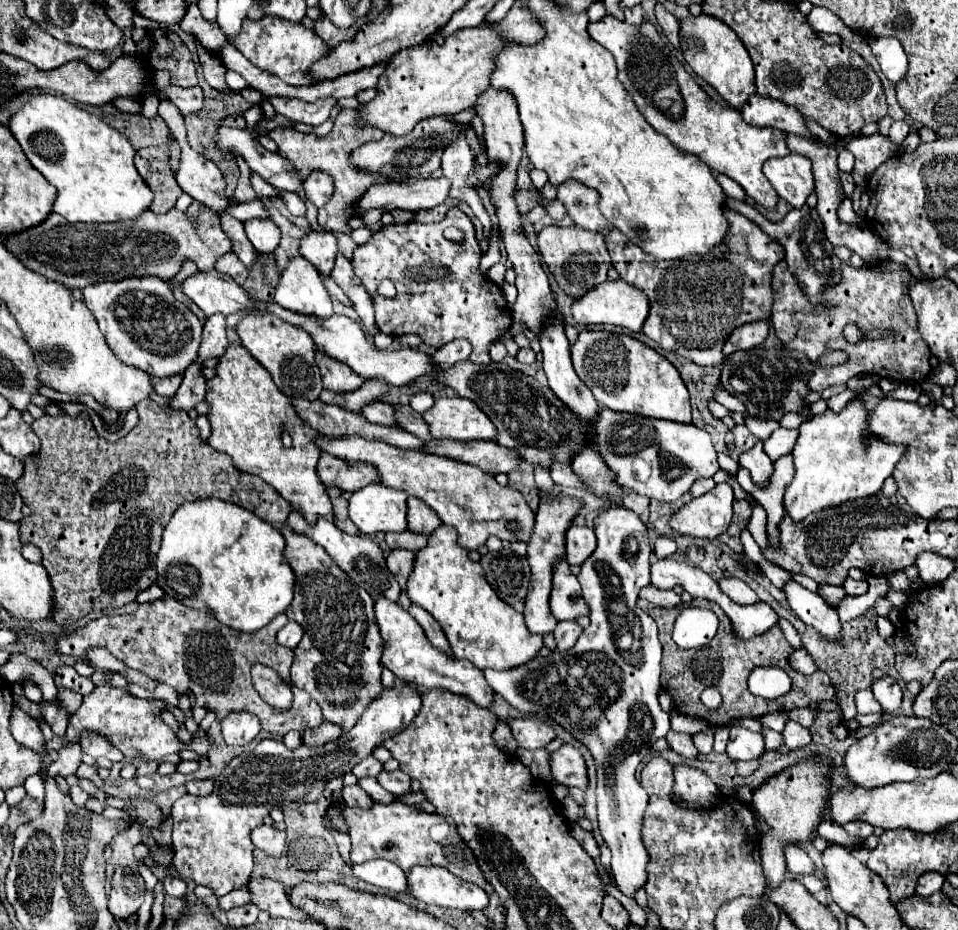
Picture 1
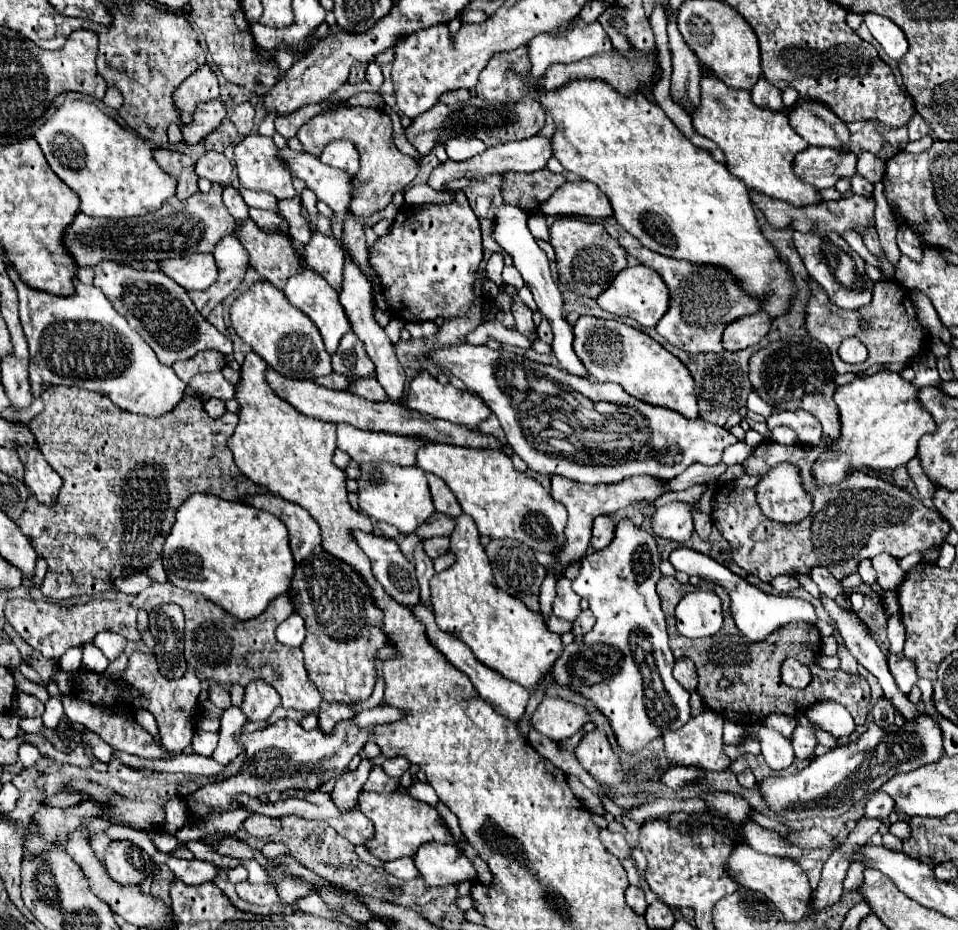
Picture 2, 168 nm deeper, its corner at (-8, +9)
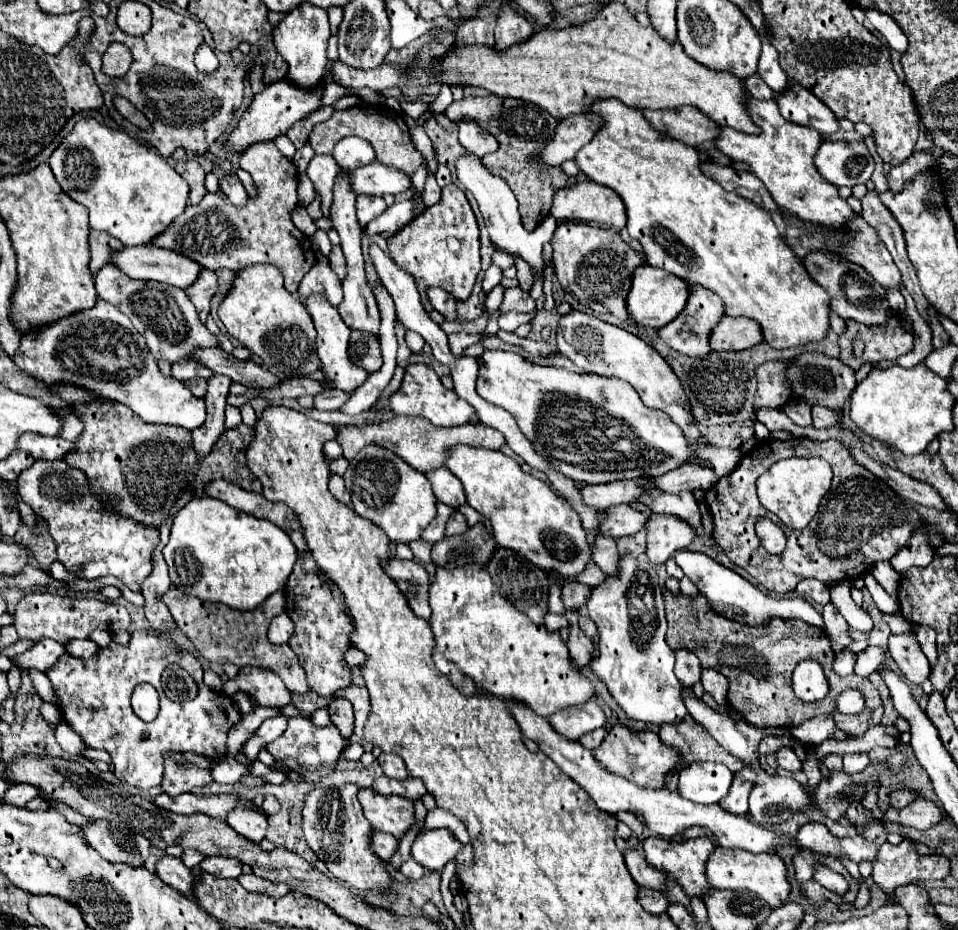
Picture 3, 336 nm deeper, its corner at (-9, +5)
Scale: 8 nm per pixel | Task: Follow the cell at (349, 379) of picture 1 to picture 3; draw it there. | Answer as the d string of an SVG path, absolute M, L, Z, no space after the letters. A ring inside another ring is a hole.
M351 331L349 355L351 355L351 361L355 361L355 365L367 369L369 373L375 373L383 365L379 339L373 333Z

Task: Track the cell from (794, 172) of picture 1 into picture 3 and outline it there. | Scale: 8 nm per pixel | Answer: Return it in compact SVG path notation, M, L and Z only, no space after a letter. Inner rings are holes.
M825 141L815 155L815 167L833 185L853 187L871 179L875 161L863 141Z

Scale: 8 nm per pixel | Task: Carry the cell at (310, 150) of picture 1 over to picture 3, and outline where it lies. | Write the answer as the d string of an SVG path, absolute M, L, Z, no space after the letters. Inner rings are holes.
M369 105L369 107L351 107L345 111L333 111L333 115L327 121L317 123L313 127L313 131L309 135L309 145L313 147L315 153L329 155L333 151L335 143L347 135L357 135L357 137L367 139L377 153L377 161L383 165L393 165L405 173L415 173L417 167L423 163L423 155L413 145L409 127L407 127L403 115L389 109L387 105Z

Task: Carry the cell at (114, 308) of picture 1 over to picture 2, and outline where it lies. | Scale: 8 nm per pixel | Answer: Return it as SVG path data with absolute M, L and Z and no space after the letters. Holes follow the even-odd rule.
M102 261L102 265L96 265L94 285L102 289L112 307L154 349L162 365L172 365L174 361L190 359L198 351L206 349L220 351L224 355L232 353L232 341L222 335L214 325L210 325L208 319L198 313L186 289L182 289L162 271L132 269L124 265L114 265L112 261Z

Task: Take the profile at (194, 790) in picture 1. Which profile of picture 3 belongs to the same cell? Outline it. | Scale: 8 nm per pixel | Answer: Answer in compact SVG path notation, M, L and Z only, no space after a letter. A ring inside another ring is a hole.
M167 753L163 757L165 773L163 773L163 791L171 797L177 797L181 793L189 793L197 785L209 785L211 783L211 769L199 769L187 759L183 759L183 753Z

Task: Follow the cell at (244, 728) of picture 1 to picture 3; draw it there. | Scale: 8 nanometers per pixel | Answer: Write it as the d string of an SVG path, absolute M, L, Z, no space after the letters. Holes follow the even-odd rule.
M239 667L239 675L235 679L227 679L225 693L235 695L237 691L245 691L257 699L259 705L269 707L285 707L291 703L291 693L283 685L281 677L271 673L269 669L259 667Z

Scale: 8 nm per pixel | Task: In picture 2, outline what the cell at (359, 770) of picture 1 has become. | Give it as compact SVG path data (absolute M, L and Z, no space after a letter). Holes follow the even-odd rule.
M364 757L358 765L356 771L348 771L342 777L338 777L338 799L334 797L334 803L338 803L338 807L342 809L350 809L356 807L358 803L358 795L362 791L364 781L368 779L370 771L372 771L372 763L368 757Z

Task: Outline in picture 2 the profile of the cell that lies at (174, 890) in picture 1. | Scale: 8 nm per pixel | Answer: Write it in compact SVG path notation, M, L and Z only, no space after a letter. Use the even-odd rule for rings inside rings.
M160 851L156 861L151 860L158 864L168 865L172 869L172 873L176 875L176 879L186 883L186 885L200 885L200 883L212 881L216 875L216 867L212 863L198 861L198 859L176 859L171 854Z

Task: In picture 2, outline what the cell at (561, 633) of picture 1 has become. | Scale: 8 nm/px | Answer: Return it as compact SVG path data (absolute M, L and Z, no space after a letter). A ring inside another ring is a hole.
M582 611L582 613L578 615L578 619L572 623L572 633L574 633L574 637L582 637L582 635L586 635L592 627L594 627L594 615L592 615L590 611Z

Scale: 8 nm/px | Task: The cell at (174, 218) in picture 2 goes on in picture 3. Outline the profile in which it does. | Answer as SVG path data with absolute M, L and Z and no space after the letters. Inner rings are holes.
M273 141L251 145L245 153L241 153L239 163L245 171L249 171L257 187L257 195L247 199L245 207L231 205L221 191L207 193L199 205L187 205L183 215L175 219L175 225L171 225L167 233L159 235L153 245L183 253L205 269L227 267L239 271L255 263L271 263L283 273L287 291L297 295L299 281L315 265L315 251L311 249L309 237L299 231L291 219L291 213L299 203L297 169L293 161L289 163L285 155L279 155Z

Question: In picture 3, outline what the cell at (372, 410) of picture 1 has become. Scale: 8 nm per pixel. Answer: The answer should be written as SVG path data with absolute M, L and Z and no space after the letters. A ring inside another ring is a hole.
M325 389L325 393L321 391L319 395L313 397L313 407L315 409L327 409L327 411L335 411L339 409L347 399L349 395L347 393L339 393L339 389Z

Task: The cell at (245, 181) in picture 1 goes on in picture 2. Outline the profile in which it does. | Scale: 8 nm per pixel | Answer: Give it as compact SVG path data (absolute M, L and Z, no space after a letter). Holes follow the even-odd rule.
M244 102L235 107L234 114L231 117L231 121L236 126L238 132L242 135L250 134L254 122L253 118L255 110L250 102Z

